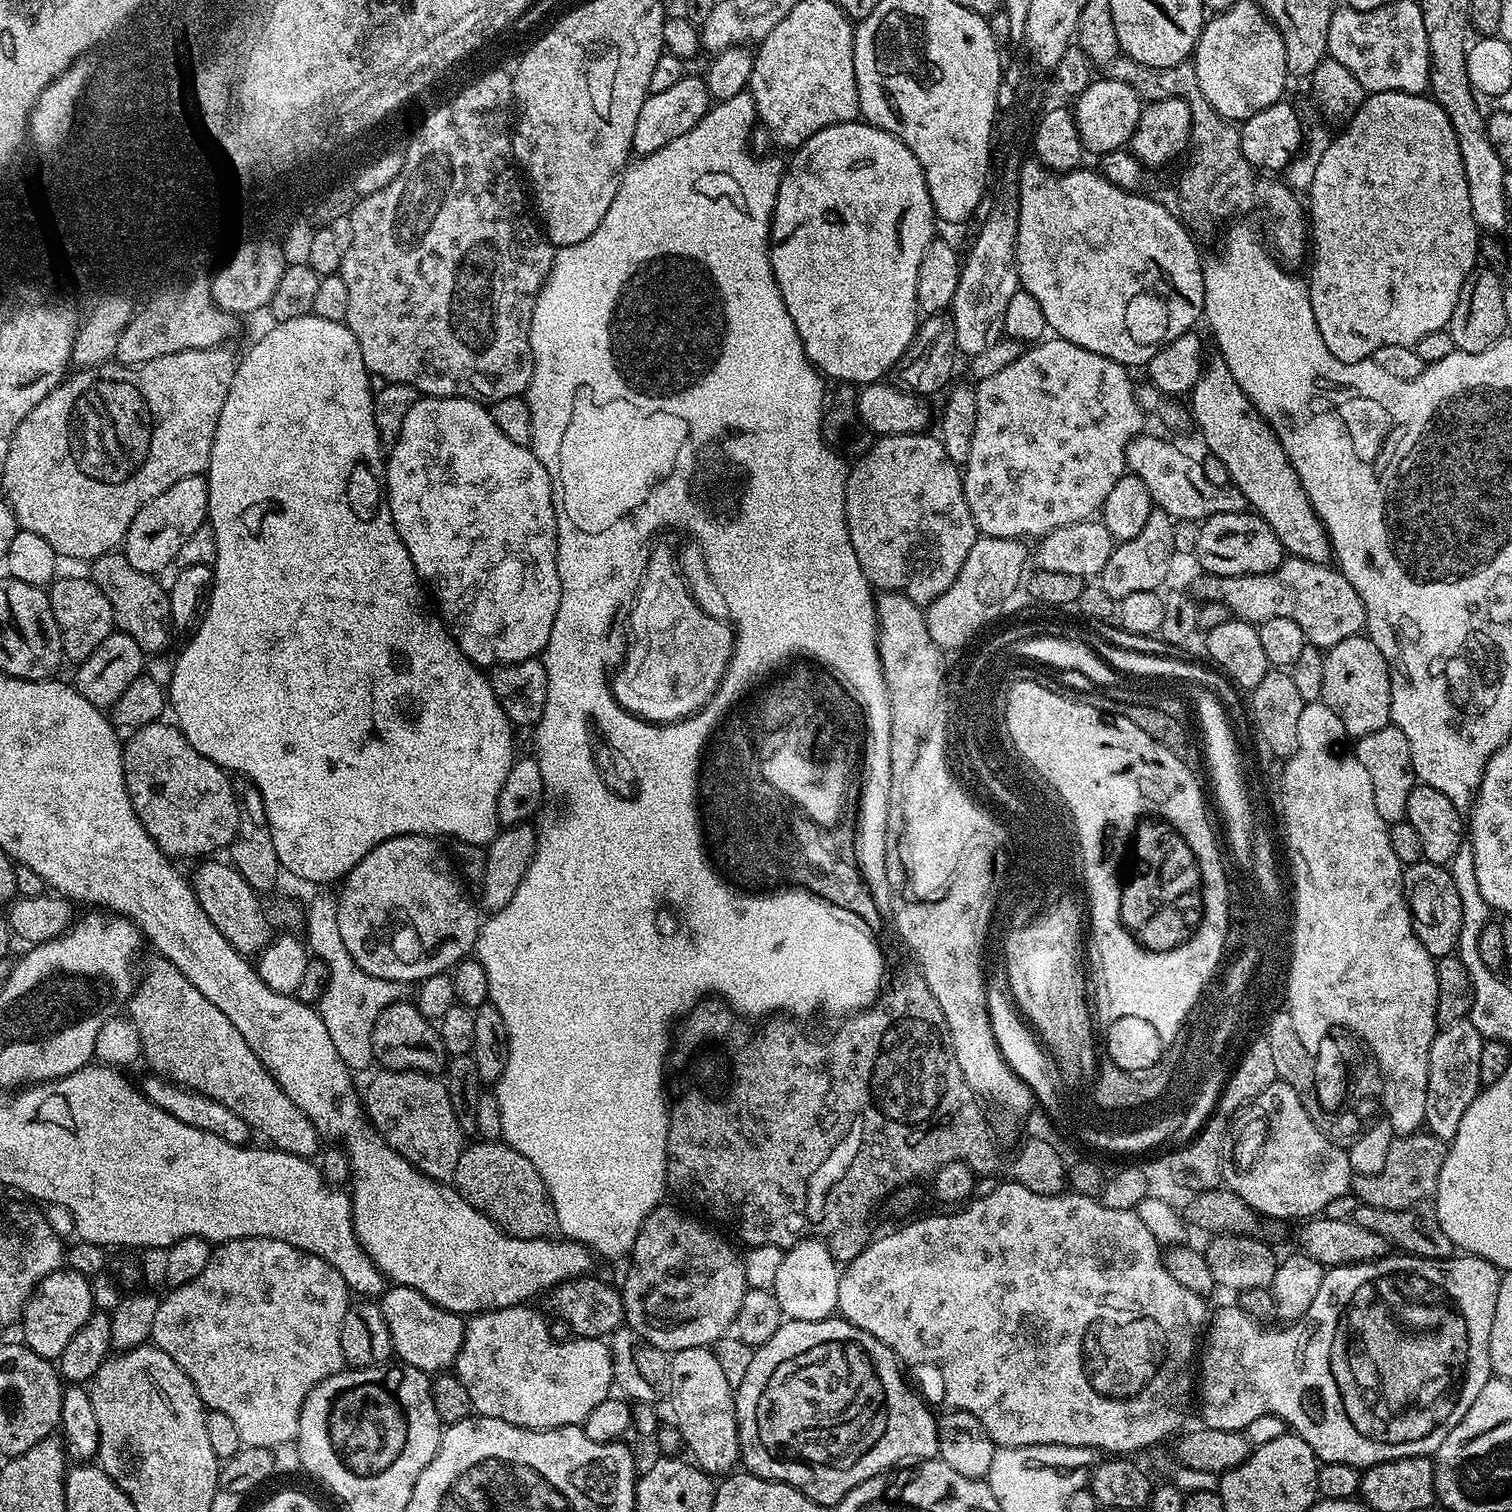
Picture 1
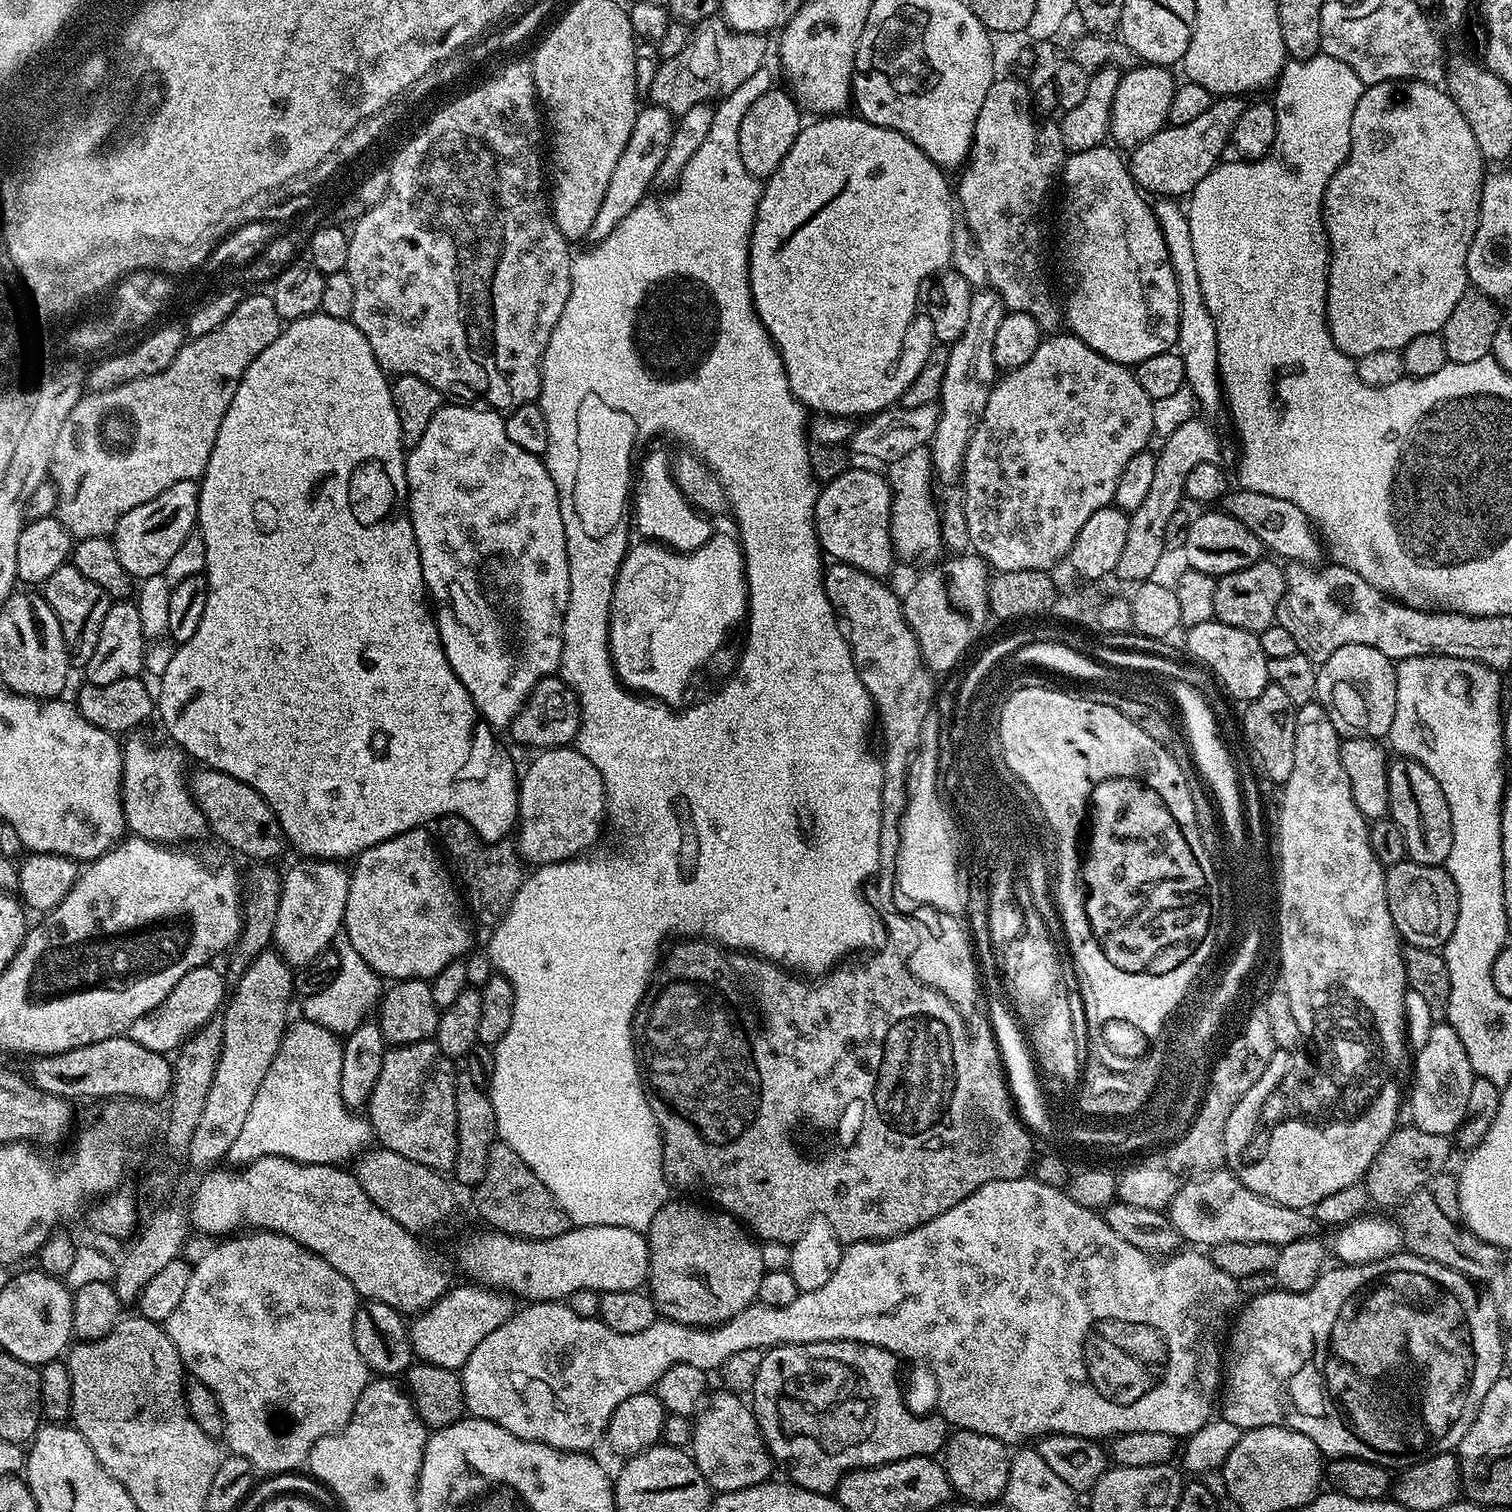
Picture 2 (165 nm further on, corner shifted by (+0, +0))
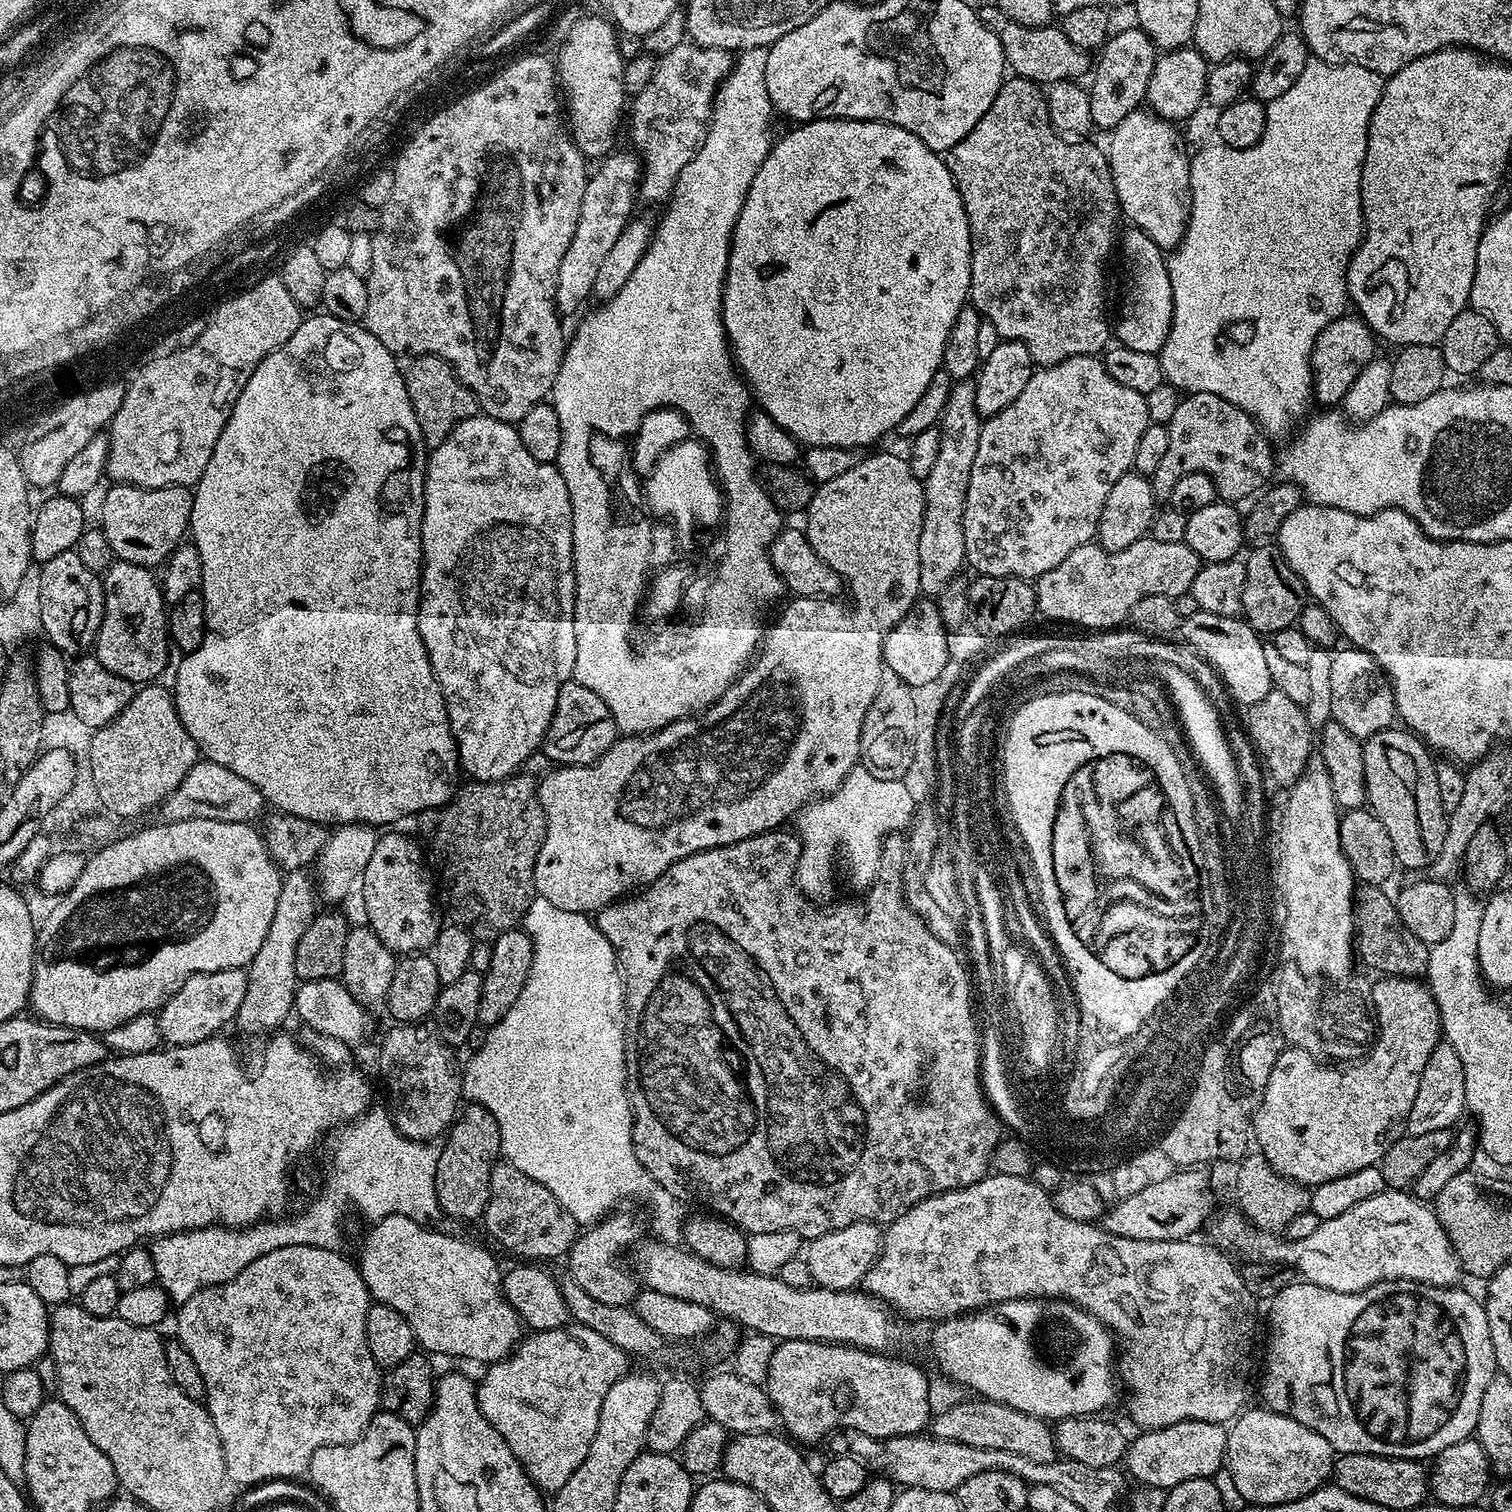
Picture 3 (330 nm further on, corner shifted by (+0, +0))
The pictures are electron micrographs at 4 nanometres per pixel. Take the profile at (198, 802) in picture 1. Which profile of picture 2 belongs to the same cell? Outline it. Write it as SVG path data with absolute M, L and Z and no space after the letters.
M207 766L191 773L192 797L206 818L211 835L217 836L228 848L249 856L252 862L276 862L286 849L284 832L274 810L246 782Z

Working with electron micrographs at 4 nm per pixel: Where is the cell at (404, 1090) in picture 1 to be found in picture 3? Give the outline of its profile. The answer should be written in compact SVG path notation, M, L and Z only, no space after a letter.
M396 1022L391 1026L380 1044L380 1072L388 1087L387 1111L406 1138L439 1141L451 1128L462 1104L462 1068L456 1065L453 1045L447 1044L435 1027L424 1022Z

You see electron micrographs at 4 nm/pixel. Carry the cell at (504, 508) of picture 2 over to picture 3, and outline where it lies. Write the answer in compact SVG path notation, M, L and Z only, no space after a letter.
M477 414L460 420L450 430L450 434L437 448L431 449L427 453L426 463L424 464L424 517L422 518L422 554L424 562L420 569L420 633L422 642L428 651L430 666L438 678L440 688L444 691L444 700L446 710L448 711L448 723L452 729L452 738L454 741L455 751L460 751L460 764L469 772L471 779L476 782L499 782L507 780L519 773L520 768L532 756L532 751L539 749L544 743L544 735L554 718L554 706L558 706L558 690L568 680L573 679L572 671L574 670L574 657L578 654L578 642L574 638L574 574L572 573L572 507L570 506L570 490L566 490L566 478L562 478L560 469L555 464L538 462L526 451L526 446L522 446L522 438L519 431L509 421L499 420L493 416Z

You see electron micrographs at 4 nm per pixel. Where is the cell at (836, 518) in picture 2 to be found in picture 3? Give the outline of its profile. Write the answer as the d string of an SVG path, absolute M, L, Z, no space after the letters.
M880 452L877 456L865 455L858 466L854 466L854 470L846 470L846 474L838 474L838 478L830 478L830 482L817 487L810 506L806 509L807 516L808 540L814 551L833 570L842 574L847 591L852 591L852 608L843 608L836 598L796 596L790 599L792 601L777 614L776 621L767 625L760 647L748 667L728 687L726 694L722 694L722 698L705 708L702 714L695 718L676 720L656 732L617 739L610 751L595 764L556 766L551 769L553 772L546 773L544 781L541 779L536 789L538 808L540 804L544 811L544 841L538 844L536 862L532 865L536 896L539 899L550 902L550 906L558 906L558 910L595 914L606 905L615 904L627 897L633 890L640 890L654 883L671 864L690 854L705 852L707 848L721 848L779 829L783 820L791 821L817 794L837 792L844 779L852 773L852 769L861 763L859 739L862 738L863 719L886 677L884 636L898 622L902 622L902 618L914 607L921 595L918 540L922 534L924 517L924 485L921 477L915 476L910 470L903 455L895 456L892 452Z

